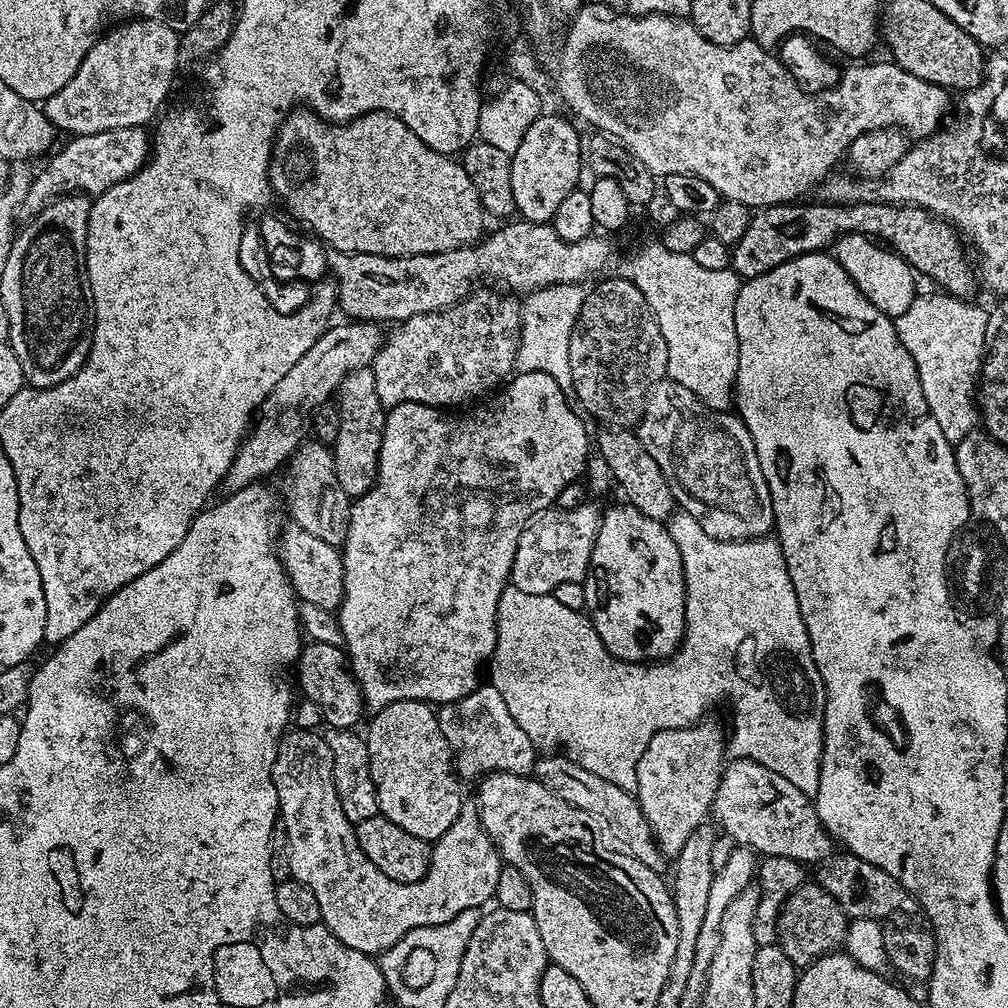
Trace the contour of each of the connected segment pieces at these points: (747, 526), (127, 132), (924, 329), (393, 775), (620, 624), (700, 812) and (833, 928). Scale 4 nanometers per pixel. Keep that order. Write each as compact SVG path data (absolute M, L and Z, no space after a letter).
M665 378L659 380L644 397L640 422L634 431L642 446L646 446L650 458L662 466L662 474L666 474L677 505L689 512L706 534L729 542L767 536L773 531L776 519L770 486L766 486L766 478L758 462L758 450L754 450L754 438L750 438L750 430L746 430L735 411L724 411L728 410L717 410L705 404L693 392L686 390L686 386Z
M122 126L118 130L102 130L89 136L72 136L69 144L61 152L53 151L47 157L48 165L35 173L19 211L31 218L59 196L87 194L95 198L110 190L110 186L118 186L118 182L130 179L150 159L150 136L144 131L143 127Z
M932 290L929 296L918 294L906 314L894 320L902 346L906 346L910 358L914 358L926 406L930 406L930 414L934 414L938 426L942 426L942 434L946 434L954 446L966 434L977 431L981 423L978 381L984 364L989 309L968 303L972 302Z
M403 700L379 709L372 721L369 719L366 739L370 754L370 774L374 778L374 786L378 794L379 815L390 818L402 830L414 834L414 838L422 838L429 842L439 840L460 813L462 797L460 797L461 781L456 775L452 748L442 734L440 717L434 711L433 705L422 700Z
M627 502L603 509L596 530L596 544L592 547L592 560L588 575L582 583L586 602L586 615L592 621L595 639L606 646L612 656L631 664L659 662L676 653L684 636L684 571L682 554L674 546L674 538L666 534L661 521L646 518Z
M711 718L685 728L662 730L650 738L636 767L634 795L665 857L675 858L682 850L682 842L709 819L725 763L726 732Z
M805 882L798 890L794 890L794 894L790 894L790 898L786 898L778 918L776 939L780 949L786 954L786 958L790 958L790 962L794 962L797 969L803 970L818 958L827 956L829 952L837 951L843 945L849 923L849 917L845 916L840 903L825 888L815 882Z

